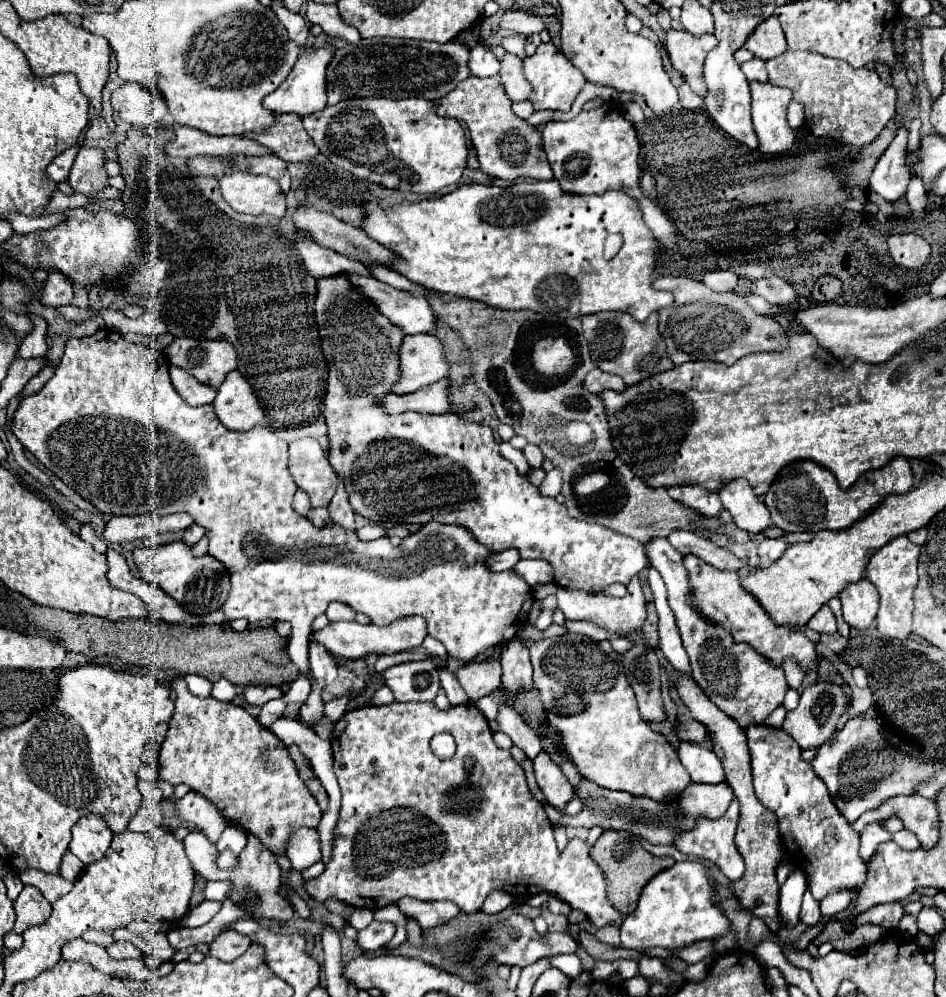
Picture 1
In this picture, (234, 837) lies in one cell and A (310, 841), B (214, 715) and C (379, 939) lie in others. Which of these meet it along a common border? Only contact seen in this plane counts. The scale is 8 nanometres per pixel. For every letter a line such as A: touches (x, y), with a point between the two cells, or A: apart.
A: apart
B: touches (239, 828)
C: apart

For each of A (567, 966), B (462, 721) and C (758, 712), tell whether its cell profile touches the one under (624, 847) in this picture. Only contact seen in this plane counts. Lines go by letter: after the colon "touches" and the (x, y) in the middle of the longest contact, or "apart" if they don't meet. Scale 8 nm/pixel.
A: apart
B: touches (605, 883)
C: apart

